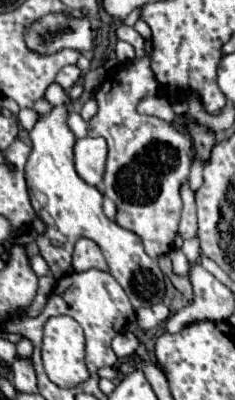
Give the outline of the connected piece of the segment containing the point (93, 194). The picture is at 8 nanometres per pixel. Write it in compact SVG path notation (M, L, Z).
M53 82L47 88L45 98L55 108L51 114L41 116L37 120L35 128L29 132L33 150L31 150L27 166L25 166L25 178L27 178L31 204L37 212L37 216L41 216L47 224L45 234L37 242L41 256L49 264L51 274L55 278L61 278L71 272L73 244L79 238L89 238L101 248L101 252L109 264L111 276L123 286L125 294L131 300L133 310L159 304L165 294L165 282L163 282L163 272L157 266L157 260L153 260L145 254L141 238L137 234L117 226L117 222L109 220L103 214L103 210L101 210L103 194L95 186L89 186L87 182L83 182L79 178L79 174L75 172L75 166L73 166L75 136L67 128L67 92L59 84Z

